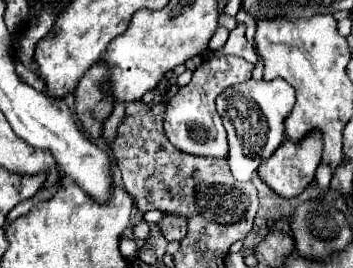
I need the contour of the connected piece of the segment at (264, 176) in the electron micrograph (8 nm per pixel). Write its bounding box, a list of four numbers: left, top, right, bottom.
[258,133,322,199]

